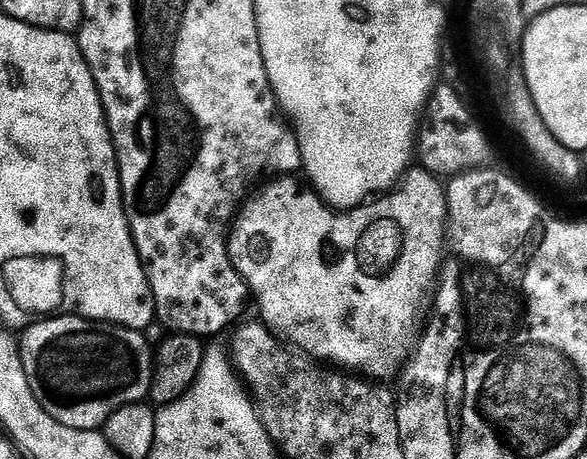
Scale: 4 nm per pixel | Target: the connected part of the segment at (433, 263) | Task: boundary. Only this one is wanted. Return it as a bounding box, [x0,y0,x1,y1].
[227,168,449,380]

